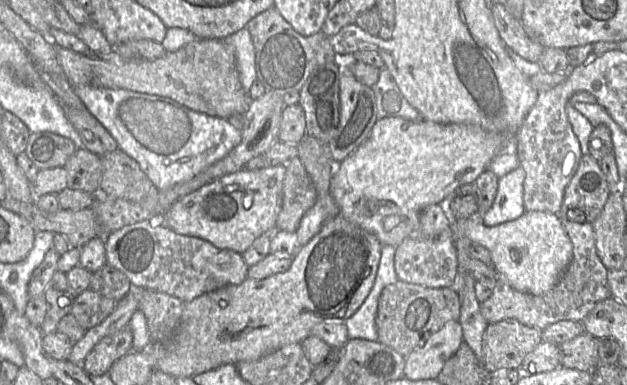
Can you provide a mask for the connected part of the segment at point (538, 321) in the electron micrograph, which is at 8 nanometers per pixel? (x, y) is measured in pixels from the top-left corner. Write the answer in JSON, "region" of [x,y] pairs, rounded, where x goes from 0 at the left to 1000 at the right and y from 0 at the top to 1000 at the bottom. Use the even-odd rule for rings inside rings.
{"region":[[[893,574],[912,629],[914,670],[892,732],[872,761],[855,769],[821,753],[804,722],[794,717],[783,769],[766,787],[767,813],[780,842],[821,829],[839,847],[866,857],[892,834],[928,836],[954,784],[974,771],[968,730],[970,699],[954,668],[946,584]]]}

